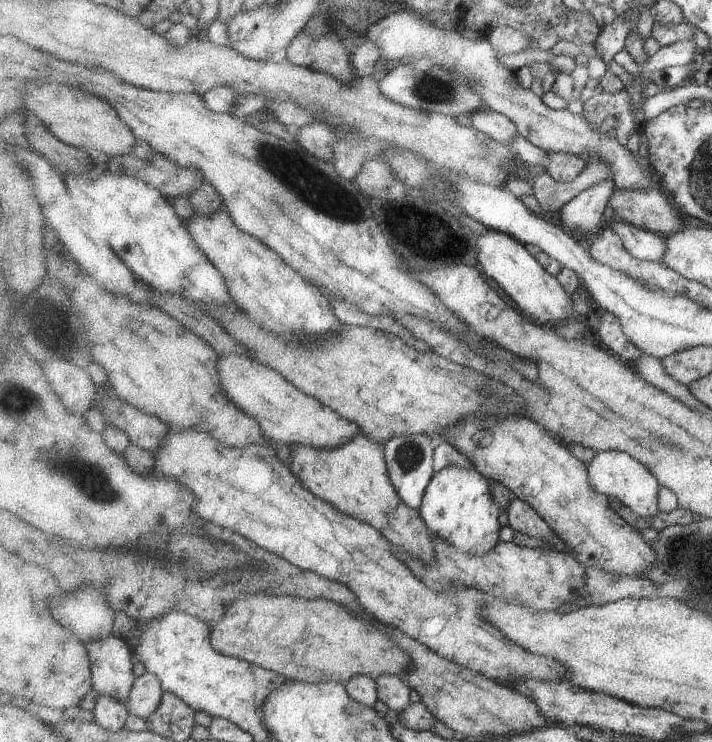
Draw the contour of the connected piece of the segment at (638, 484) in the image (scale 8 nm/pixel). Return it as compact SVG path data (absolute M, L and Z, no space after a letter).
M599 452L588 464L589 478L592 480L593 487L605 494L608 498L617 498L629 506L637 516L647 518L657 516L659 506L659 482L657 478L643 466L642 462L637 462L633 456L623 454L623 452Z

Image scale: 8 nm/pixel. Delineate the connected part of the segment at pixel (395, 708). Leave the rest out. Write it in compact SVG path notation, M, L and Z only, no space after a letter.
M384 676L377 680L378 698L389 708L390 714L397 716L407 710L411 704L409 694L411 687L399 676Z

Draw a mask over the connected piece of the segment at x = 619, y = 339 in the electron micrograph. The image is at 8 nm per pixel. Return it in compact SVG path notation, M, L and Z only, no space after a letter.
M605 311L598 321L597 332L603 345L608 346L619 358L624 358L625 362L635 362L641 358L642 350L632 339L625 334L624 326L621 324L621 318L616 314Z

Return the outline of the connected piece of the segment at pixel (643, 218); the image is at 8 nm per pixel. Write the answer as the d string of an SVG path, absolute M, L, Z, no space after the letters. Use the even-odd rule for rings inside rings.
M658 186L647 190L615 188L609 205L618 220L657 234L678 233L687 228L683 210L673 202L673 194Z

